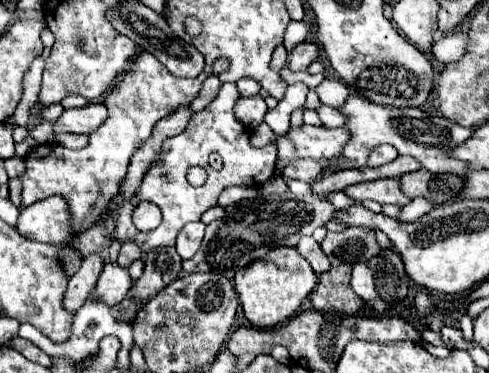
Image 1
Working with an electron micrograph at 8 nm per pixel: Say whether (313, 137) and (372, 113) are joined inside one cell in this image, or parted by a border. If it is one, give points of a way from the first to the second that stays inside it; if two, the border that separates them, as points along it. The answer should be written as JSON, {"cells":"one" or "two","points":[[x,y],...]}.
{"cells":"two","points":[[342,158],[344,146],[348,143],[348,140],[350,139],[348,129],[344,127]]}

